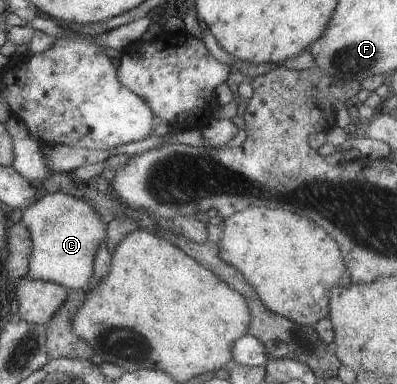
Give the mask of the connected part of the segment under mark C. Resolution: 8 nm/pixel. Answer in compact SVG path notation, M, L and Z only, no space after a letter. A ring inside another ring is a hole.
M53 192L45 194L35 200L33 204L21 208L21 222L25 224L29 232L29 242L31 242L31 254L27 262L27 273L25 276L31 280L39 280L63 286L68 290L85 290L92 276L93 256L101 244L106 244L106 226L101 222L101 218L93 211L93 208L78 198Z

